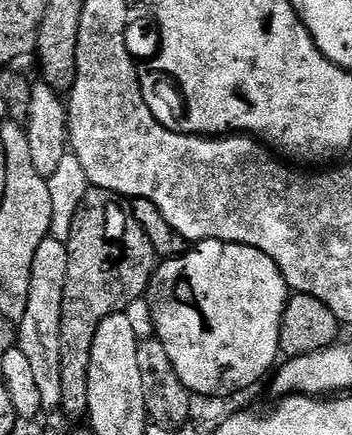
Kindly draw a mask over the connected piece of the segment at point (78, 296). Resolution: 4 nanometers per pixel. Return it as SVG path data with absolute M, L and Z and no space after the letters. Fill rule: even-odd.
M95 188L86 192L78 207L66 245L68 267L58 340L58 368L62 372L60 410L72 418L83 419L88 413L88 369L94 332L98 332L98 324L106 316L127 311L131 302L145 297L148 283L156 273L158 255L121 195Z

